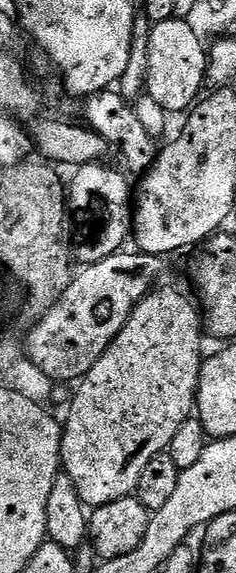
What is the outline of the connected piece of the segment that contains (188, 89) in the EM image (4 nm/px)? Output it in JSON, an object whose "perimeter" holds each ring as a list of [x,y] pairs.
{"perimeter":[[[173,19],[160,22],[151,31],[150,66],[148,67],[145,92],[166,109],[167,114],[185,114],[194,108],[196,102],[203,96],[202,84],[208,81],[208,49],[204,41],[197,37],[195,31],[186,19]]]}

